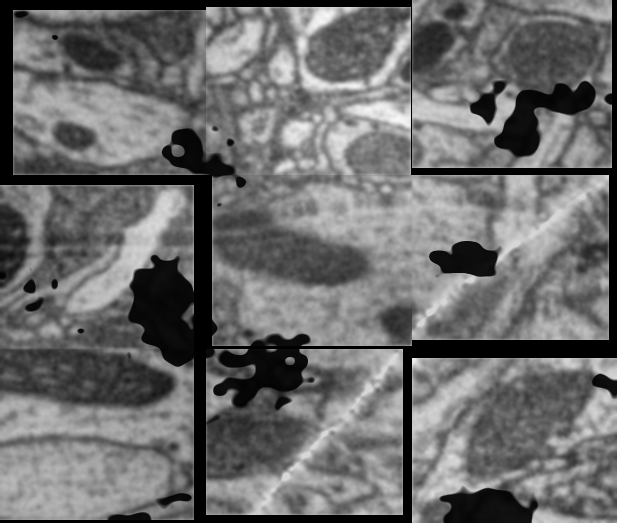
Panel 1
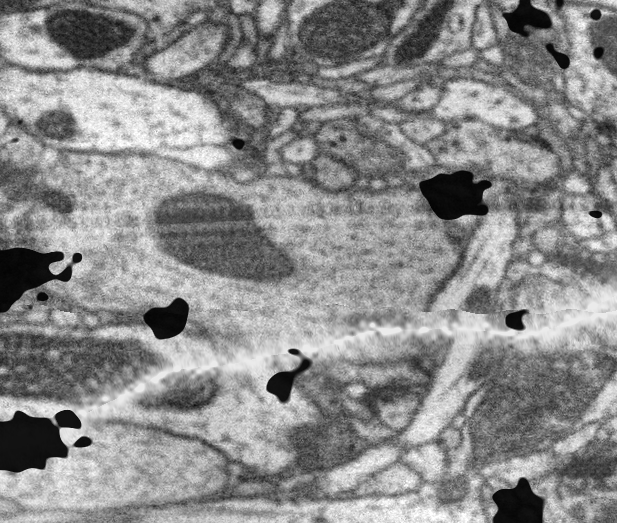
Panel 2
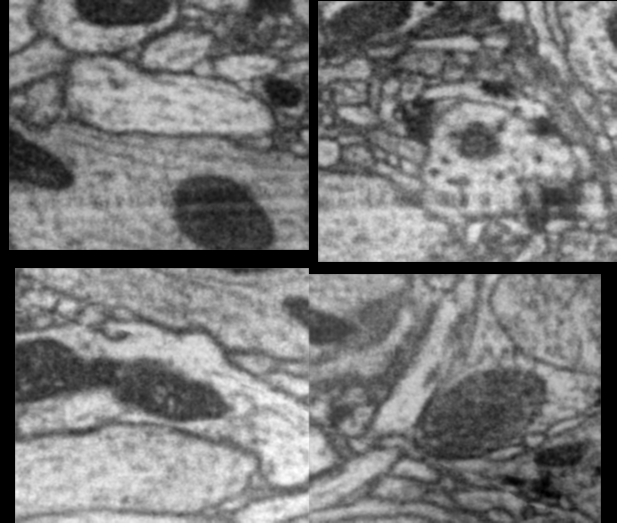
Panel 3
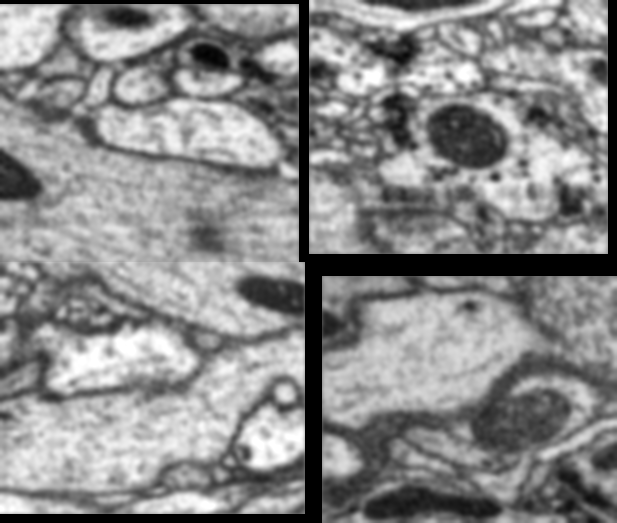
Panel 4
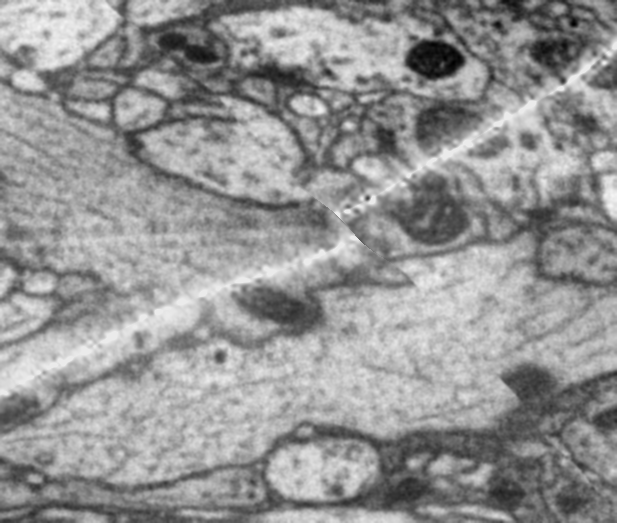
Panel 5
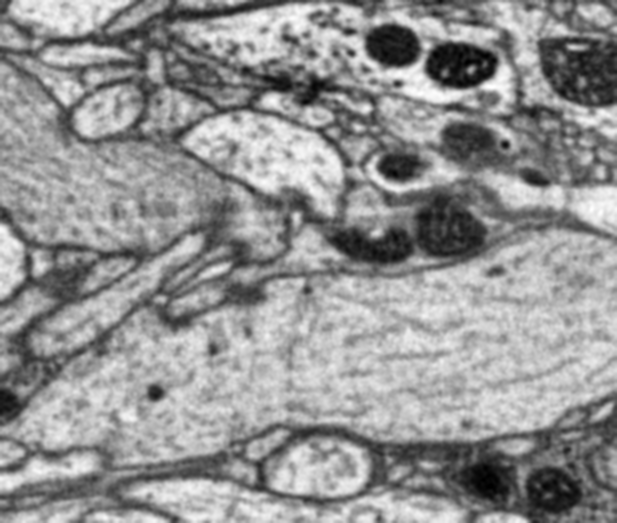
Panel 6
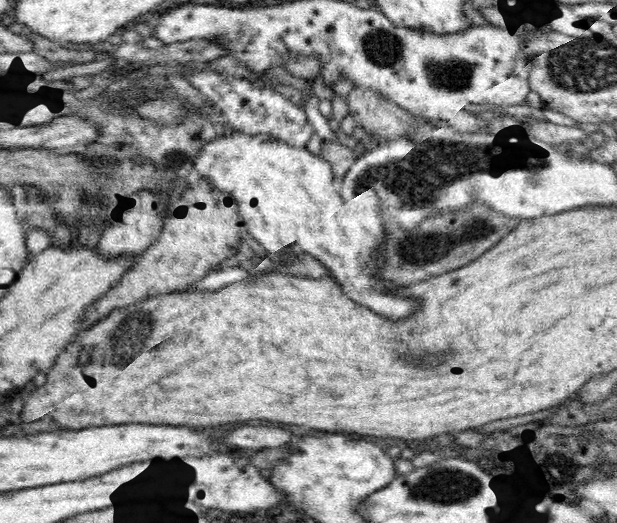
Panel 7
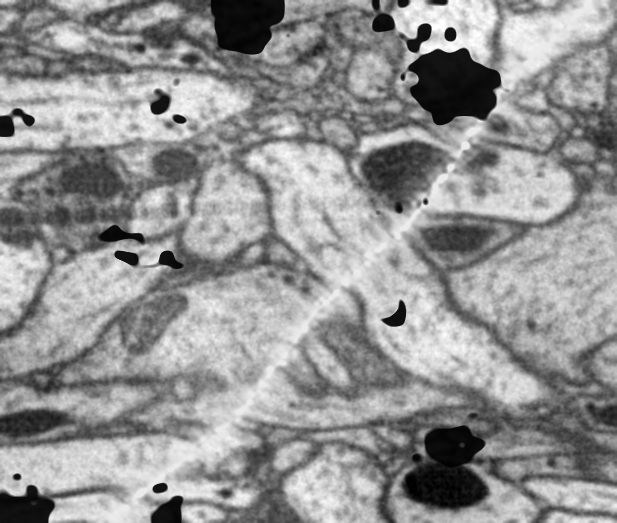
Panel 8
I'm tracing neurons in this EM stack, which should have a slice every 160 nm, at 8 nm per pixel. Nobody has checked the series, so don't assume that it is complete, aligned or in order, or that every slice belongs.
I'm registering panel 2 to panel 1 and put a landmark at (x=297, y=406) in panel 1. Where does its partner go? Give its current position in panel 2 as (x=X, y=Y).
(x=331, y=406)

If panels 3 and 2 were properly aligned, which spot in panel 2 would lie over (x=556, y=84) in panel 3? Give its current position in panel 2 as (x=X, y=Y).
(x=540, y=89)

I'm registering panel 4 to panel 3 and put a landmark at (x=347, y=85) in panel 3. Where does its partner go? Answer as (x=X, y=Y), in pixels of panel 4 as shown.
(x=343, y=81)

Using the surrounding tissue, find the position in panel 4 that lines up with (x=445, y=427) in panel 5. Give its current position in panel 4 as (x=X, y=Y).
(x=441, y=433)

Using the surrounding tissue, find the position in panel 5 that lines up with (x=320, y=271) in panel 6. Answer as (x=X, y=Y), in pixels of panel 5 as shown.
(x=337, y=278)

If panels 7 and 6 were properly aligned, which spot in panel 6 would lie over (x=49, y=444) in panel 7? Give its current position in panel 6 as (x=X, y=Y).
(x=31, y=453)

